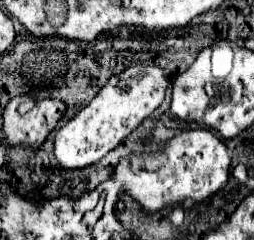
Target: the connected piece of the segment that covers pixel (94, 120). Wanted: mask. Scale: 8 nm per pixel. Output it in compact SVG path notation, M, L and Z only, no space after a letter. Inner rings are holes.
M131 66L99 90L99 94L55 136L55 160L63 170L79 170L99 162L109 150L121 144L145 118L149 118L165 98L167 78L159 66Z

